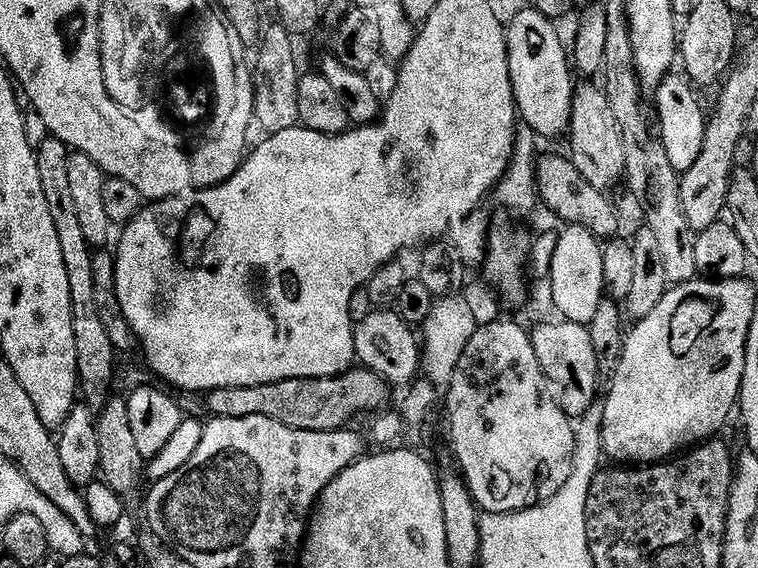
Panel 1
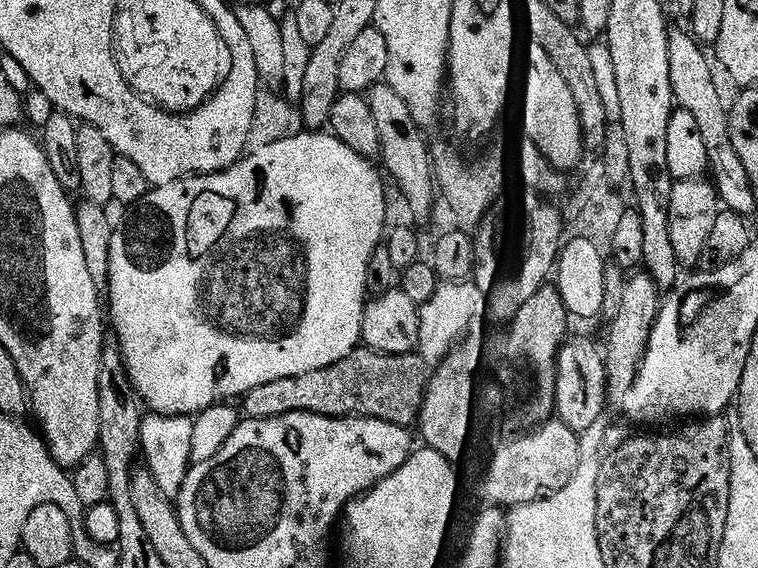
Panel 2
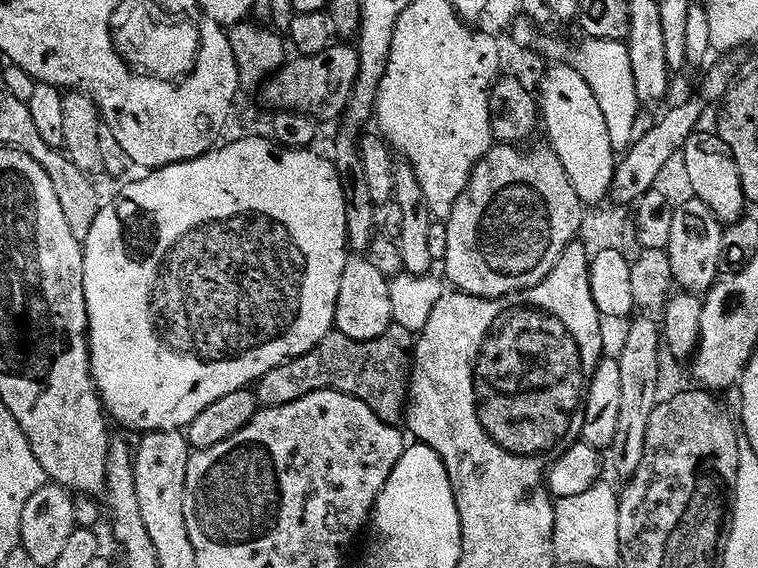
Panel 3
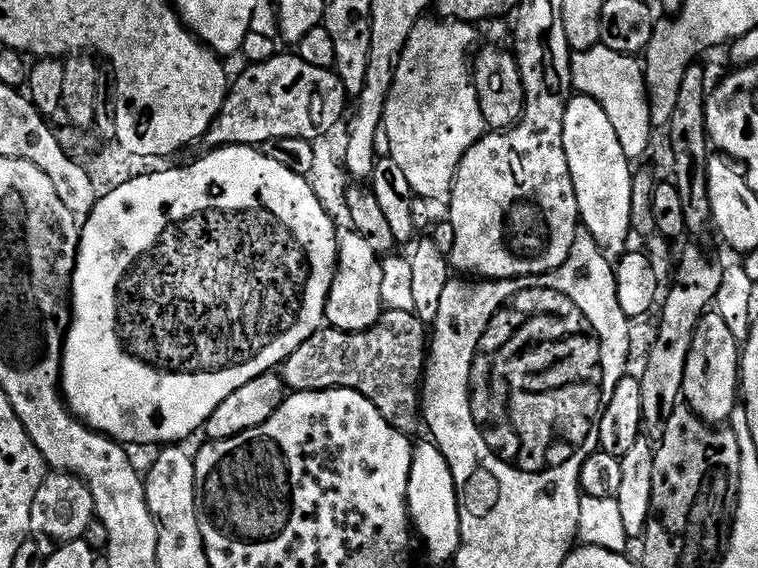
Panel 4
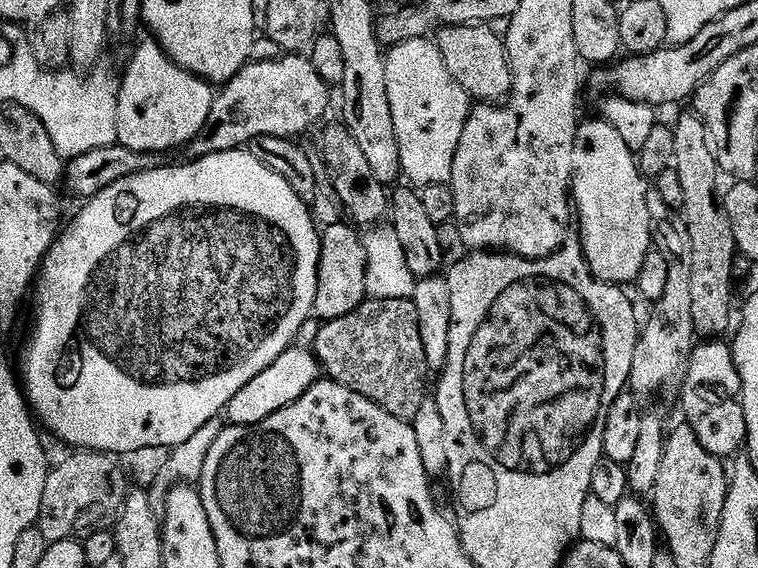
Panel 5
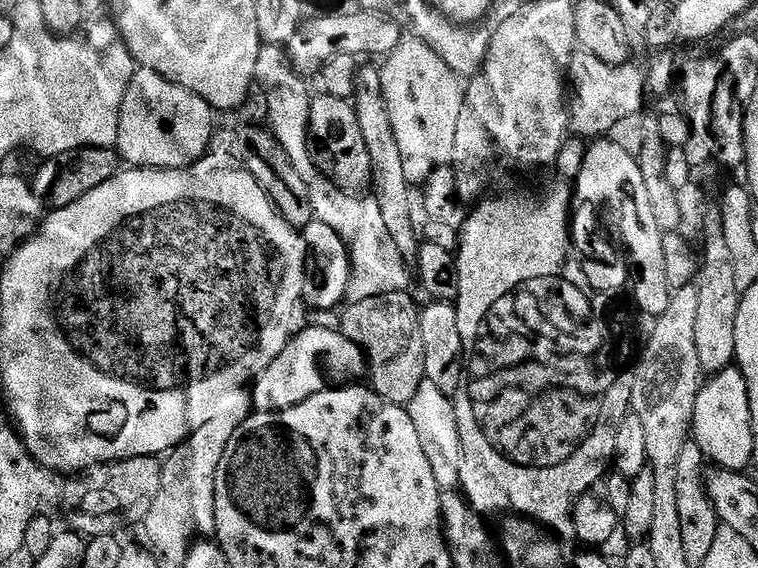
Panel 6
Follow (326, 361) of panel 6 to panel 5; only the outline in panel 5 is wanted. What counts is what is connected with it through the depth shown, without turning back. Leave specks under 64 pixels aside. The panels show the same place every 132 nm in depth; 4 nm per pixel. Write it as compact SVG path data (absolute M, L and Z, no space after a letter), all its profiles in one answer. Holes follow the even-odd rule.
M293 346L285 350L271 366L262 370L262 374L258 374L258 378L246 382L246 386L242 386L238 394L234 394L234 398L226 409L226 420L229 425L262 422L270 418L270 414L302 398L306 390L316 385L317 380L322 376L320 361L316 359L315 351L308 349L307 352L306 349L300 347Z

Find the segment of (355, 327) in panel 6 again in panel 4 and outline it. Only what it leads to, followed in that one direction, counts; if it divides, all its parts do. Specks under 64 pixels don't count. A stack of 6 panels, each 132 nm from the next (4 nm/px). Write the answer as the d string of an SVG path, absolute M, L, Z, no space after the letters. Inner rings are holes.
M384 310L380 313L379 322L364 332L343 332L331 326L321 327L294 354L290 354L282 365L282 379L292 392L321 392L331 388L354 390L365 396L394 426L394 430L403 432L405 436L415 437L415 432L422 428L422 381L426 353L430 348L430 340L426 335L426 325L415 312L402 310Z

